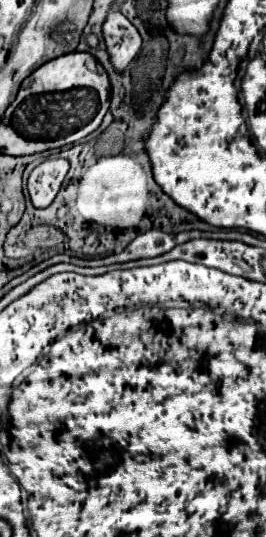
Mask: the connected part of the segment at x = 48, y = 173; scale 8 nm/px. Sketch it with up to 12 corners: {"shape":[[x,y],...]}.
{"shape":[[48,157],[34,167],[28,191],[36,207],[54,201],[70,163]]}

